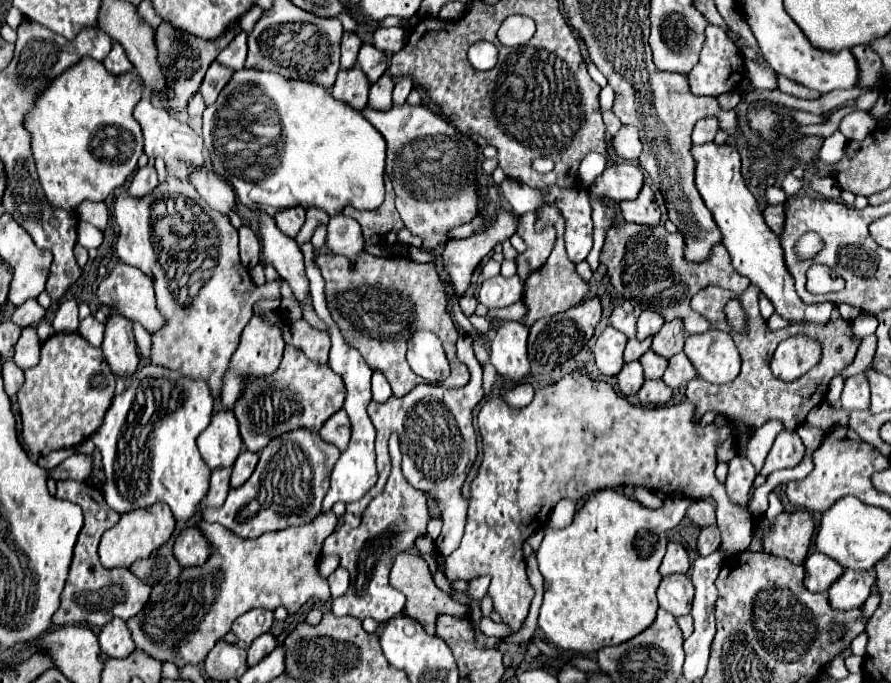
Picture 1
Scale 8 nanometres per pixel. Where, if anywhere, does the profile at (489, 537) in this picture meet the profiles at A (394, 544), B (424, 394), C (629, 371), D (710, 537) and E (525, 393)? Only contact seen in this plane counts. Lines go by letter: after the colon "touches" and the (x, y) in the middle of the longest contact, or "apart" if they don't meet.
A: apart
B: touches (464, 529)
C: touches (625, 396)
D: touches (720, 535)
E: touches (514, 406)

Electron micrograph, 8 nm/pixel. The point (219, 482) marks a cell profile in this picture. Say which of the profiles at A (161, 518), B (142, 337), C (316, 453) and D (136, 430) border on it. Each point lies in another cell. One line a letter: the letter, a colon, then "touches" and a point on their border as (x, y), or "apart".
A: apart
B: apart
C: touches (218, 506)
D: touches (207, 489)

